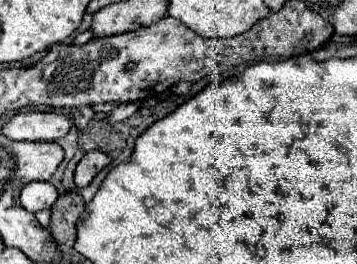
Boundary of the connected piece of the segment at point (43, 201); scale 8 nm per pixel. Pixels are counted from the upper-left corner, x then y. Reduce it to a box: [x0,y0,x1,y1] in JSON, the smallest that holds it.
[20,181,58,213]

